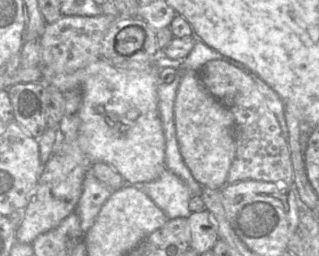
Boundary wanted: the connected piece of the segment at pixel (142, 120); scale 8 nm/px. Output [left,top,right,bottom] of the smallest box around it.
[43,57,167,185]

